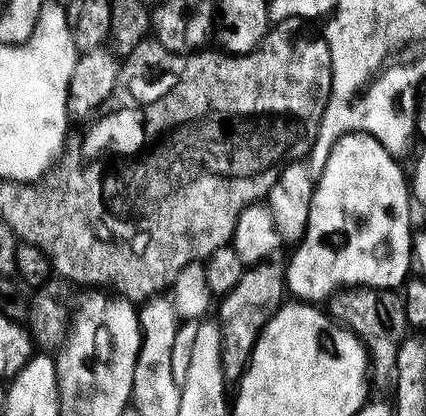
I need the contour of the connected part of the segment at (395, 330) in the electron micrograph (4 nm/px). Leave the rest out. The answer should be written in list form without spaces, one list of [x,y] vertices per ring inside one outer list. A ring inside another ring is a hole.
[[[343,286],[332,291],[325,301],[326,311],[336,325],[355,333],[367,348],[370,367],[379,376],[394,373],[399,345],[409,332],[402,295],[390,288]]]

